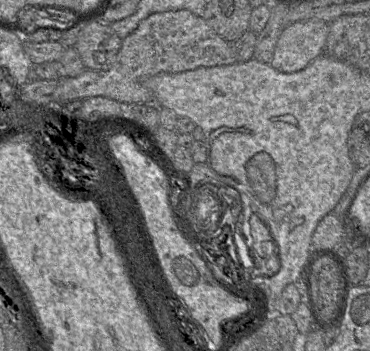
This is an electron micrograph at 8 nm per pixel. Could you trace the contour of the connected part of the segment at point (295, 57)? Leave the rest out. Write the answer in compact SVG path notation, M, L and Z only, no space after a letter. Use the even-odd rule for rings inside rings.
M319 19L287 25L278 37L270 65L283 73L304 69L324 53L327 35L328 23Z

